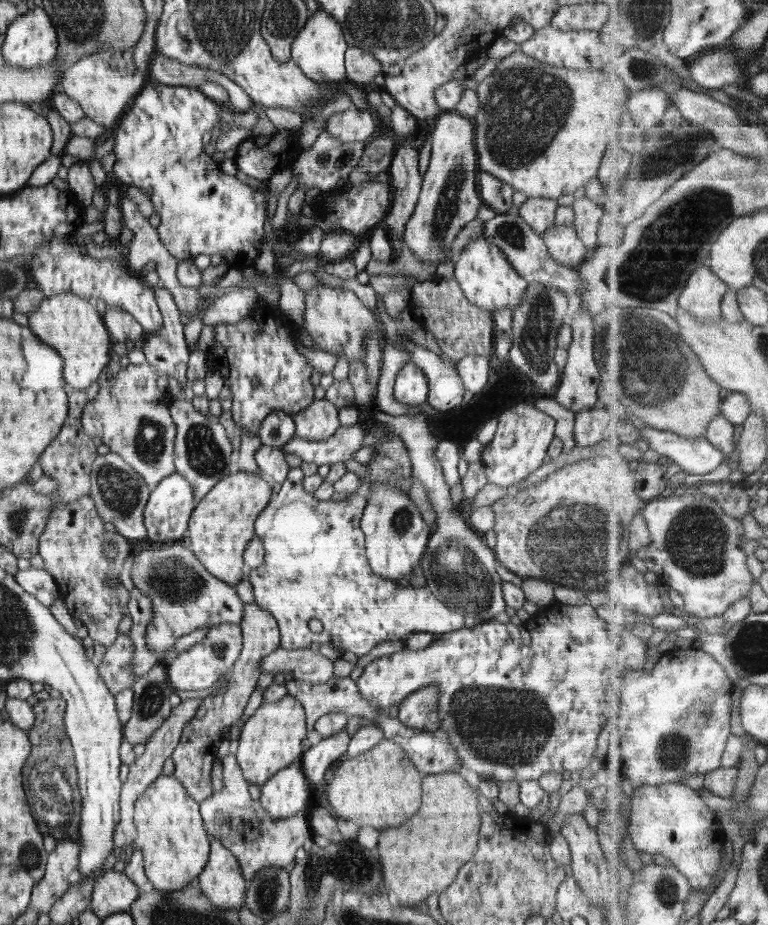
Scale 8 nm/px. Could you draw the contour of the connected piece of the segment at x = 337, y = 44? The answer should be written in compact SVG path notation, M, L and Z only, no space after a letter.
M318 8L312 16L307 18L304 28L300 29L300 33L294 37L291 46L291 59L310 80L341 85L347 80L345 71L347 47L344 33L342 33L338 21L330 16L330 13Z

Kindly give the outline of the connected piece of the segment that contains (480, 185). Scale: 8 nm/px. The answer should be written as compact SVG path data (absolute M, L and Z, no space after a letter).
M478 172L477 189L482 202L497 214L508 212L508 209L513 205L514 190L512 186L505 184L496 176L491 176L488 172Z

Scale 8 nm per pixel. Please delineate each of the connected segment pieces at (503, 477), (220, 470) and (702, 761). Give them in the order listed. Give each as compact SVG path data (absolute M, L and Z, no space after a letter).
M532 402L516 404L514 408L498 416L498 432L485 445L480 462L485 467L488 482L507 488L524 480L544 462L548 446L555 436L555 420L545 412L534 408Z
M172 400L170 416L176 425L176 442L174 442L174 466L190 483L194 490L194 500L202 500L209 490L222 478L230 474L230 456L232 445L225 428L218 419L200 414L190 401Z
M694 647L672 649L661 658L652 672L631 669L622 692L622 716L612 718L612 728L618 728L620 724L624 732L624 745L620 761L611 762L608 767L621 767L627 776L628 788L633 790L644 785L682 783L683 780L685 783L691 774L708 774L725 766L726 751L734 732L737 732L732 729L736 687L734 680L728 676L726 666L716 656Z

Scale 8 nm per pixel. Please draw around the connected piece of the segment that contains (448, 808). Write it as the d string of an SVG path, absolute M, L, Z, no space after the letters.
M458 771L426 776L422 780L422 806L416 816L400 830L382 832L378 844L380 864L386 888L398 896L400 905L416 908L430 894L444 892L454 882L462 864L474 856L482 824L476 792Z

